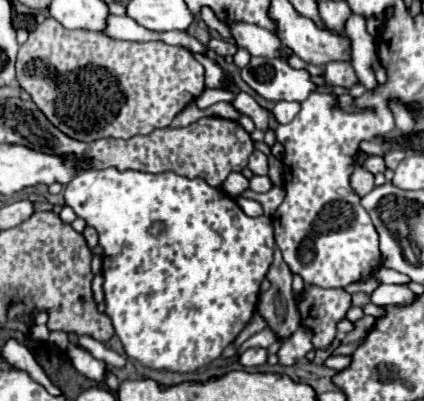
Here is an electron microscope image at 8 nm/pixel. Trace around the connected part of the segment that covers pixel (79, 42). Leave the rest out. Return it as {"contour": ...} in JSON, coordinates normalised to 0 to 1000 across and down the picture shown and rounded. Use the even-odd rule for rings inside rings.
{"contour":[[[108,42],[104,57],[71,77],[66,102],[47,117],[38,197],[123,312],[160,342],[208,357],[241,342],[307,347],[396,317],[406,297],[481,227],[481,167],[429,117],[406,117],[382,102],[274,102],[203,72],[156,72],[123,42]]]}

